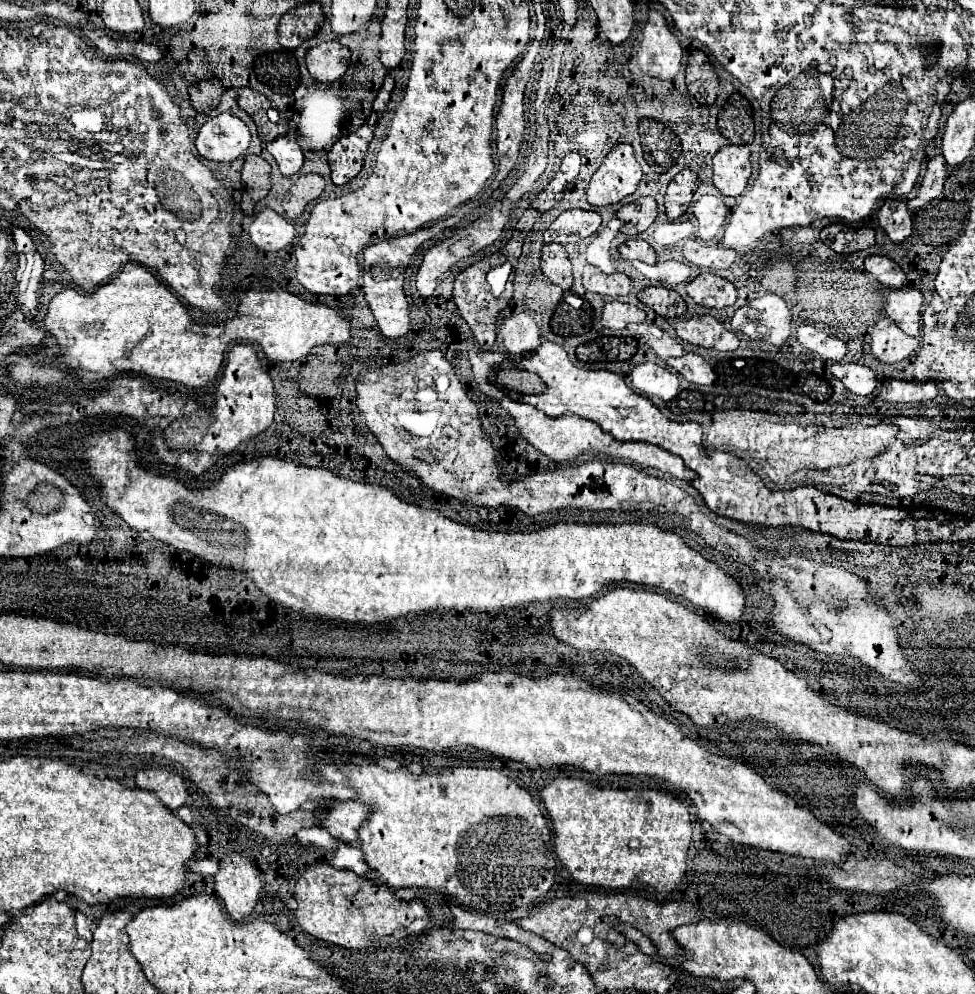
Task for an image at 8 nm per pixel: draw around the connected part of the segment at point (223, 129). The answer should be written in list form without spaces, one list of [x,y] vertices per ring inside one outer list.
[[[222,113],[208,119],[196,135],[196,149],[204,159],[234,161],[246,153],[250,145],[250,131],[242,119]]]

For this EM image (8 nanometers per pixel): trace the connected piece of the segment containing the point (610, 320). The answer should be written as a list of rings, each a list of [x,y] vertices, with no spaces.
[[[608,301],[604,305],[602,313],[602,325],[608,329],[624,329],[628,323],[642,323],[644,321],[644,311],[636,305],[630,303],[620,303],[620,301]]]

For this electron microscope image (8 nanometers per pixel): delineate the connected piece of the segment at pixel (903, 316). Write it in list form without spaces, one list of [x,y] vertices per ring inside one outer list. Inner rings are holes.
[[[910,287],[890,291],[886,299],[886,317],[890,317],[906,335],[916,337],[922,315],[922,293]]]

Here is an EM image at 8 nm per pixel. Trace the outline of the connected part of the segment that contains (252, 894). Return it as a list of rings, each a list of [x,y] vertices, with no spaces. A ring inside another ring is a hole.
[[[230,853],[220,859],[216,873],[216,893],[226,905],[228,915],[234,921],[242,921],[252,913],[260,895],[260,877],[252,859],[242,853]]]

